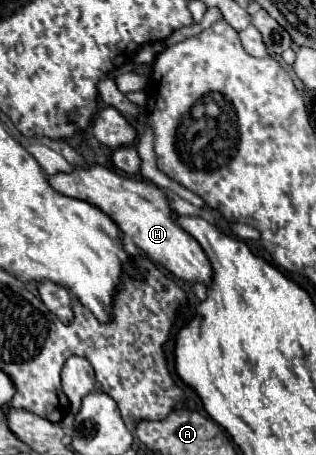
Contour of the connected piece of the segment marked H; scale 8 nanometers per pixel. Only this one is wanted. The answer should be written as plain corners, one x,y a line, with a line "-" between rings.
102,165
74,167
68,173
56,173
48,177
48,183
62,195
84,199
100,207
118,225
118,229
148,255
150,261
166,267
176,277
182,277
190,283
210,283
212,267
206,253
202,251
200,243
174,221
164,191
154,183
122,177

